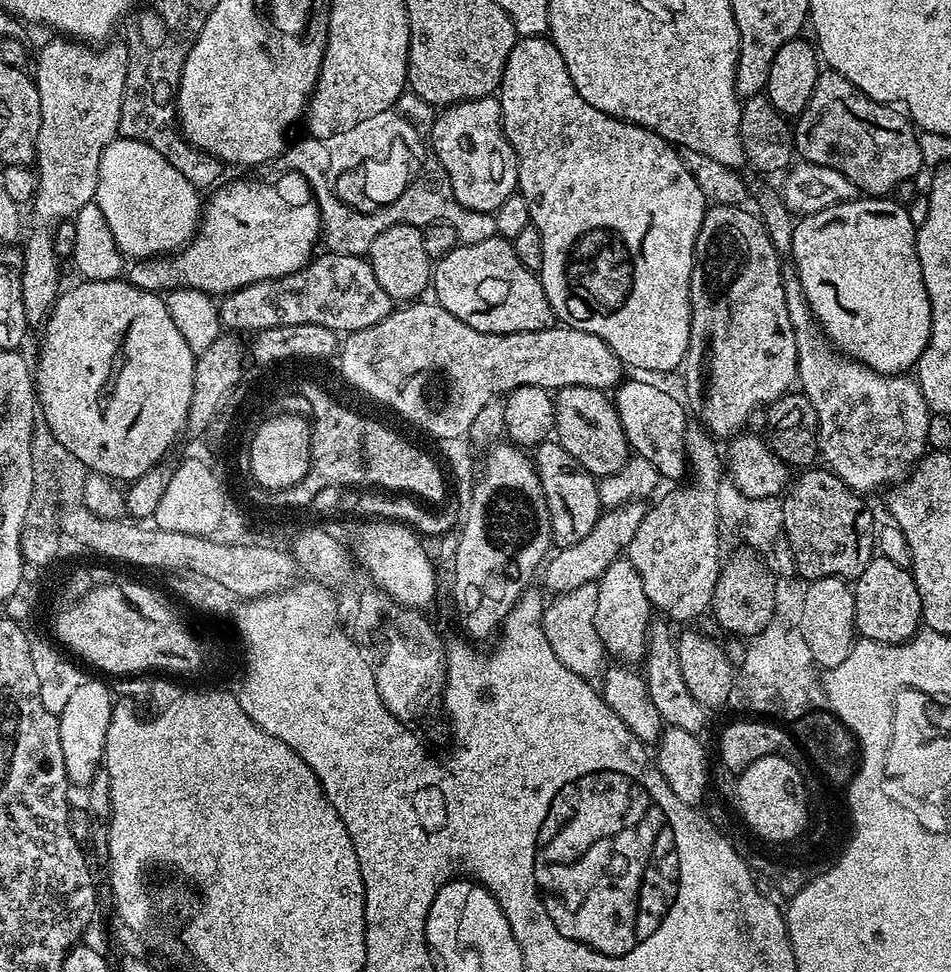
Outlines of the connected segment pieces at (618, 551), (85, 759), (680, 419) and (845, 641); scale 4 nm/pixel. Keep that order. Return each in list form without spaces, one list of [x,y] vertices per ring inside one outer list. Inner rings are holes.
[[[628,500],[616,508],[601,511],[598,522],[594,522],[594,530],[590,530],[590,534],[586,534],[586,538],[582,538],[582,542],[561,547],[560,553],[556,557],[553,555],[543,565],[544,584],[549,588],[549,593],[563,594],[583,584],[599,581],[600,575],[613,562],[621,559],[622,553],[634,538],[634,530],[638,530],[638,526],[642,526],[645,511],[644,500]]]
[[[95,678],[93,682],[83,685],[81,689],[74,692],[71,700],[68,700],[66,712],[58,716],[58,738],[62,738],[62,762],[66,762],[69,785],[81,784],[81,786],[87,786],[94,778],[95,772],[102,768],[104,747],[106,746],[106,730],[110,726],[113,703],[113,693],[108,693],[108,688],[102,680]]]
[[[627,380],[615,389],[614,405],[629,449],[635,455],[646,458],[646,462],[659,470],[661,477],[678,479],[683,472],[685,475],[690,464],[690,452],[686,447],[686,433],[690,425],[685,405],[656,384],[647,384],[644,380]]]
[[[818,578],[804,588],[802,618],[798,621],[798,629],[809,646],[811,656],[824,663],[837,665],[850,654],[852,645],[857,639],[856,627],[856,593],[853,585],[846,580],[834,578]]]

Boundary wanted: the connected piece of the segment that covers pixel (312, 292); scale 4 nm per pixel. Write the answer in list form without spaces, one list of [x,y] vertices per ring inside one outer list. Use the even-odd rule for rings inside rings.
[[[325,251],[324,256],[317,255],[308,265],[294,274],[286,274],[281,280],[263,280],[245,288],[228,293],[219,301],[220,323],[225,329],[236,334],[255,334],[267,328],[278,326],[306,326],[317,324],[326,326],[337,334],[361,332],[386,318],[394,310],[394,302],[372,273],[372,265],[363,256],[339,256]]]

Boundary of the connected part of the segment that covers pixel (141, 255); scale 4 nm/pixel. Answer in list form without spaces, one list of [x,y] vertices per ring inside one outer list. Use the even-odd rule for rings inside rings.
[[[117,138],[106,146],[98,162],[94,203],[102,210],[120,255],[133,261],[175,254],[196,235],[202,215],[201,193],[154,146]]]

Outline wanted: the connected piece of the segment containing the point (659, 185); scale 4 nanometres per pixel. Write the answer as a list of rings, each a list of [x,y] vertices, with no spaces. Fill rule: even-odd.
[[[525,36],[517,39],[510,50],[510,58],[506,58],[498,99],[504,133],[516,152],[518,192],[526,198],[526,206],[530,206],[531,223],[542,238],[542,266],[538,275],[542,290],[552,307],[553,317],[563,327],[602,338],[613,354],[620,359],[621,365],[628,367],[629,364],[630,367],[641,368],[644,372],[672,372],[675,368],[677,371],[688,354],[692,321],[690,278],[694,266],[698,230],[702,226],[702,218],[706,211],[702,190],[698,190],[698,182],[694,182],[694,174],[686,170],[680,152],[658,133],[651,132],[649,128],[629,124],[626,120],[617,120],[614,116],[607,116],[602,110],[594,110],[594,106],[590,106],[590,102],[586,102],[586,98],[582,98],[578,90],[574,90],[574,82],[570,82],[566,62],[562,62],[562,54],[558,54],[551,39],[544,36]]]

